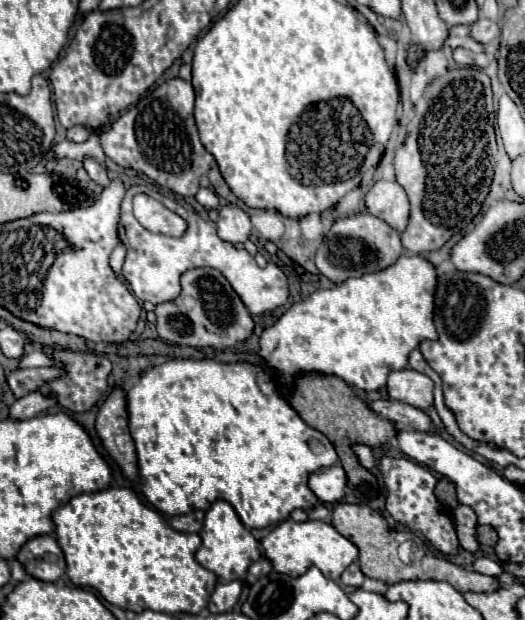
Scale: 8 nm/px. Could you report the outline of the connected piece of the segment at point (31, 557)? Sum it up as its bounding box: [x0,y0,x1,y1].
[17,536,65,582]

